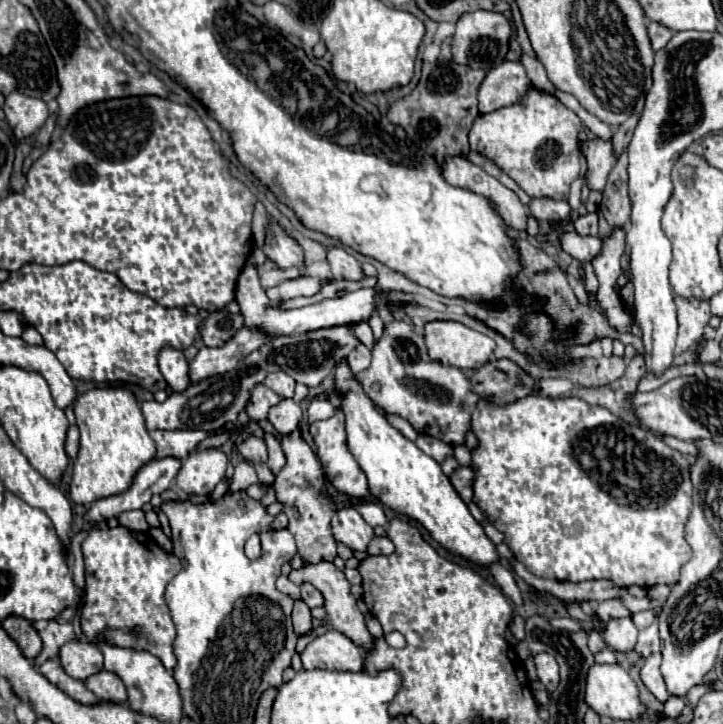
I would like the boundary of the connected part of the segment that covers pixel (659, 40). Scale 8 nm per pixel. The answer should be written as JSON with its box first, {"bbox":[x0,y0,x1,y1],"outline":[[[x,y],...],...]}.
{"bbox":[648,22,674,50],"outline":[[[650,22],[648,24],[648,34],[650,34],[650,40],[652,40],[652,48],[654,50],[664,48],[672,40],[672,36],[674,36],[674,32],[670,28],[666,28],[666,26],[658,24],[658,22]]]}

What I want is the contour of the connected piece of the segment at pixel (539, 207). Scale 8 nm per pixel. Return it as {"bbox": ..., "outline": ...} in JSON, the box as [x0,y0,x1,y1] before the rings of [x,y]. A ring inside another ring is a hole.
{"bbox":[528,198,570,220],"outline":[[[532,198],[528,210],[538,220],[564,220],[570,216],[568,202],[552,198]]]}

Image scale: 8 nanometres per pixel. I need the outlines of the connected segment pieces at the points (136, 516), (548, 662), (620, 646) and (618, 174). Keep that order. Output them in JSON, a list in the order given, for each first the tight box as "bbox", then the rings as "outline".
[{"bbox":[118,510,150,532],"outline":[[[128,510],[128,512],[122,512],[118,516],[118,522],[126,528],[134,528],[134,532],[146,532],[150,526],[148,522],[144,520],[144,512],[142,510]]]},{"bbox":[534,652,558,692],"outline":[[[540,652],[538,656],[534,656],[534,664],[540,682],[546,686],[546,690],[552,692],[558,686],[558,662],[554,660],[554,656]]]},{"bbox":[602,618,638,652],"outline":[[[618,618],[610,620],[606,624],[606,630],[602,632],[602,638],[608,646],[612,646],[618,652],[628,652],[634,648],[636,638],[638,638],[638,628],[632,622],[632,618]]]},{"bbox":[600,150,632,226],"outline":[[[624,150],[618,156],[616,166],[612,168],[608,182],[602,190],[600,210],[610,226],[624,226],[630,220],[632,202],[628,196],[628,152]]]}]

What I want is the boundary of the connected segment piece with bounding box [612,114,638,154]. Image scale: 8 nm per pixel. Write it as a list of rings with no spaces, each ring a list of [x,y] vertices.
[[[632,114],[632,116],[630,116],[626,122],[624,122],[624,124],[620,124],[620,126],[618,126],[616,134],[612,136],[612,144],[614,144],[616,154],[620,154],[620,152],[622,152],[622,150],[624,150],[624,148],[630,144],[636,124],[638,124],[638,116],[636,116],[636,114]]]

